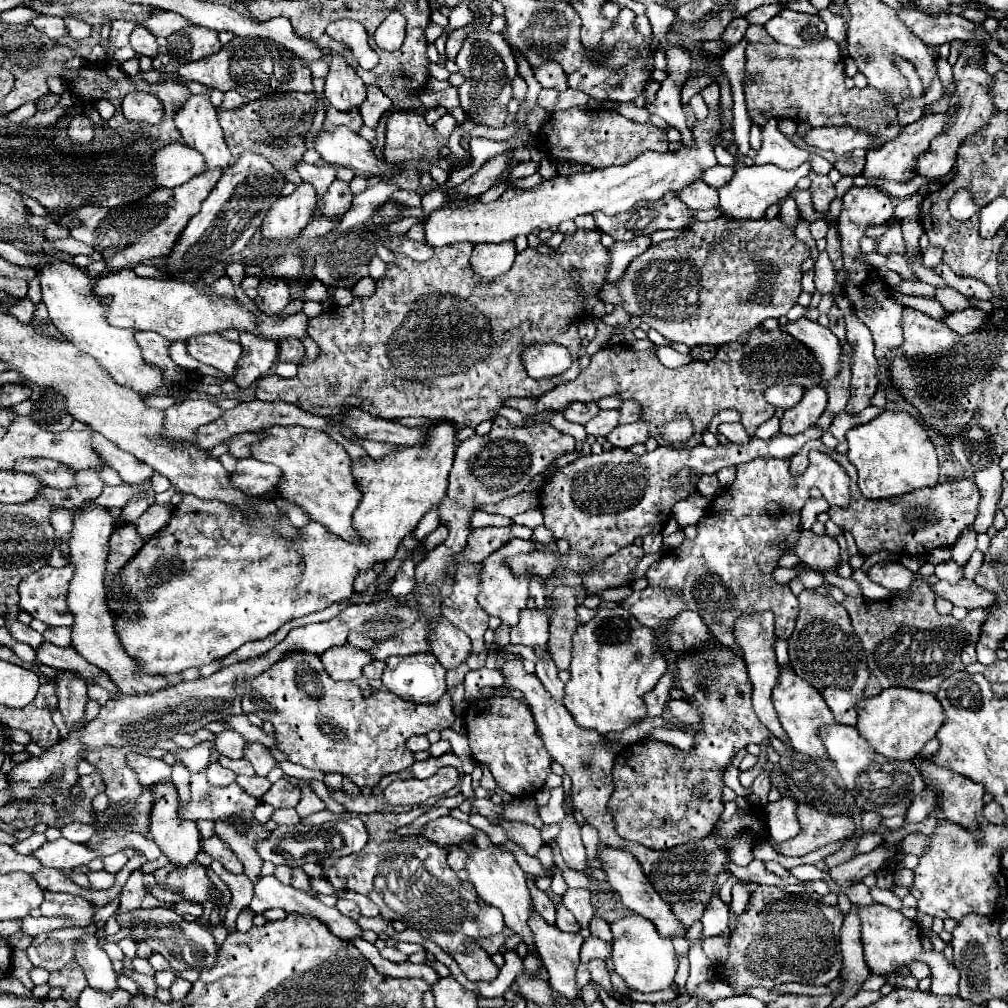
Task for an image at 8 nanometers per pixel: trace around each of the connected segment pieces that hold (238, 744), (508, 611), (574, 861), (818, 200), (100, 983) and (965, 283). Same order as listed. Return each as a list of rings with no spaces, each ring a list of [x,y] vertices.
[[[223,730],[221,734],[215,736],[213,750],[227,758],[243,758],[243,744],[245,744],[243,736],[239,736],[237,732],[231,732],[231,730]]]
[[[511,538],[507,544],[503,544],[499,550],[495,550],[487,560],[483,560],[483,572],[481,572],[481,592],[479,592],[479,604],[491,614],[499,616],[503,624],[515,626],[519,622],[519,612],[527,606],[529,598],[529,576],[513,576],[513,570],[505,562],[505,558],[511,558],[511,554],[529,554],[537,546],[533,540],[521,540],[521,538]]]
[[[565,800],[563,808],[565,808],[565,818],[563,818],[563,822],[559,822],[561,832],[555,838],[555,844],[559,846],[561,856],[563,856],[563,860],[565,860],[565,864],[569,868],[573,868],[573,870],[585,870],[587,868],[585,866],[587,856],[585,856],[585,846],[581,842],[581,834],[579,834],[581,826],[579,826],[579,822],[573,816],[571,802]]]
[[[813,174],[809,192],[811,192],[811,198],[813,198],[813,208],[817,212],[827,212],[829,204],[835,200],[835,184],[827,176]]]
[[[85,934],[77,940],[73,960],[83,968],[91,988],[103,992],[111,992],[113,988],[117,988],[117,974],[105,950],[99,948],[95,934]]]
[[[939,264],[935,266],[935,274],[939,274],[947,286],[955,288],[957,292],[961,292],[963,296],[975,296],[981,300],[989,300],[991,298],[991,288],[975,278],[963,278],[953,274],[953,270],[947,264]]]

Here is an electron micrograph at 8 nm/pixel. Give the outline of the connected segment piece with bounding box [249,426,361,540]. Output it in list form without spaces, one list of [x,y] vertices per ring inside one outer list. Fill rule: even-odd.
[[[273,426],[271,430],[265,430],[263,438],[259,442],[251,444],[249,448],[251,448],[251,456],[255,460],[271,462],[277,468],[281,468],[281,472],[283,472],[283,476],[279,480],[279,496],[281,498],[301,506],[315,522],[323,524],[333,534],[337,534],[345,540],[359,540],[357,532],[351,528],[351,514],[353,514],[355,506],[361,500],[361,492],[359,492],[359,488],[355,484],[355,478],[351,474],[351,458],[349,458],[349,454],[345,452],[345,448],[341,444],[329,440],[329,436],[325,432],[319,432],[319,430],[313,430],[313,428]]]

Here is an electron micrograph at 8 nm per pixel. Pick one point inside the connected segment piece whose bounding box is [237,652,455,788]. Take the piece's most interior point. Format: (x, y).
(319, 723)

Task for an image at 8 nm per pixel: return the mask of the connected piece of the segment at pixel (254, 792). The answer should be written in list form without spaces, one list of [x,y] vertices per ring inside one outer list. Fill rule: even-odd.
[[[237,776],[237,784],[255,798],[261,798],[271,788],[271,782],[261,776]]]

